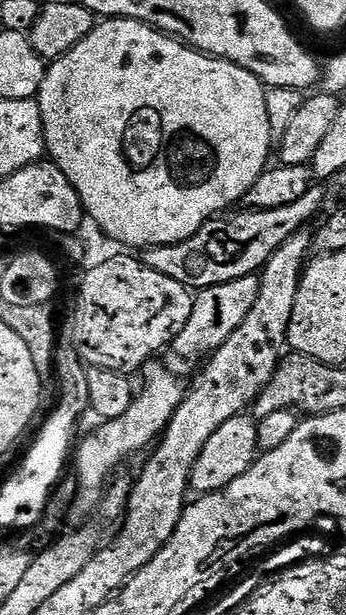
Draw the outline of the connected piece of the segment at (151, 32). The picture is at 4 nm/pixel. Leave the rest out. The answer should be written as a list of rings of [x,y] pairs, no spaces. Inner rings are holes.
[[[107,19],[99,22],[92,29],[92,33],[88,33],[88,37],[80,41],[80,45],[76,45],[67,55],[53,60],[47,66],[46,76],[36,98],[40,105],[49,162],[56,164],[60,173],[68,177],[72,189],[76,189],[80,197],[83,212],[88,216],[89,222],[91,219],[108,238],[123,243],[126,246],[123,248],[126,249],[163,247],[192,237],[205,223],[229,212],[235,205],[241,204],[248,189],[256,185],[256,177],[260,177],[260,173],[266,170],[272,159],[272,143],[270,147],[272,121],[268,117],[266,108],[268,91],[262,82],[252,73],[248,73],[248,69],[240,69],[240,65],[229,63],[226,59],[204,55],[192,47],[187,47],[178,39],[140,21]]]

